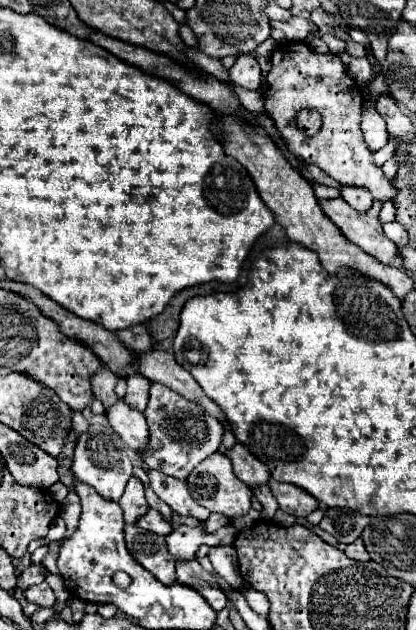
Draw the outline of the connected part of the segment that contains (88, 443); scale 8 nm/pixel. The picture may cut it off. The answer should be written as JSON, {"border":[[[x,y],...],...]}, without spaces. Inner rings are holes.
{"border":[[[91,425],[89,431],[85,431],[77,441],[73,473],[83,483],[89,483],[103,499],[119,501],[119,497],[125,491],[127,481],[133,475],[133,465],[131,465],[129,455],[127,455],[127,445],[121,441],[121,437],[117,433],[111,433],[111,429]]]}

